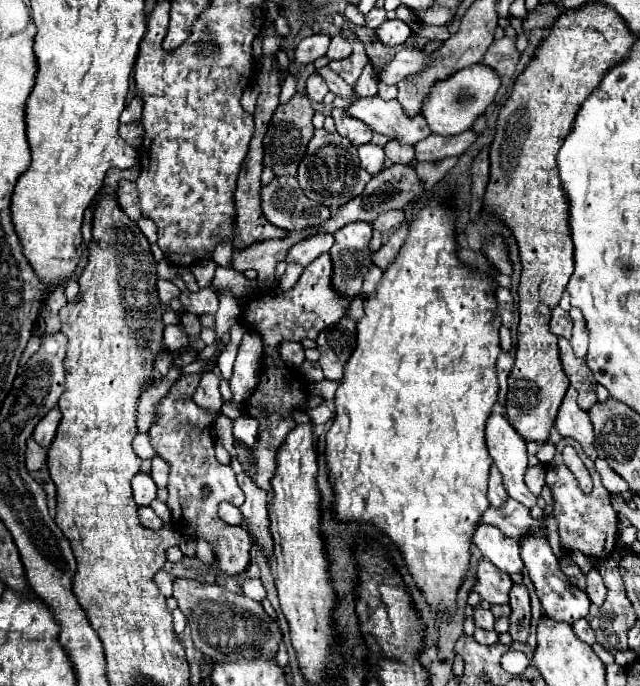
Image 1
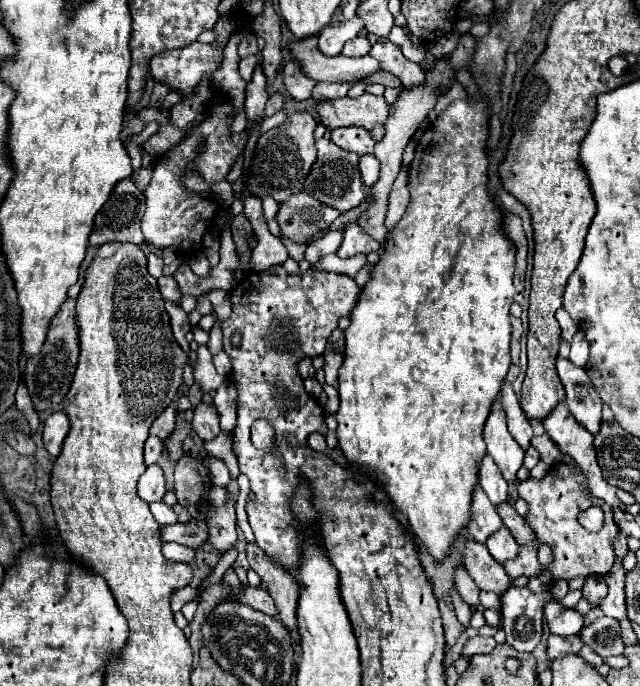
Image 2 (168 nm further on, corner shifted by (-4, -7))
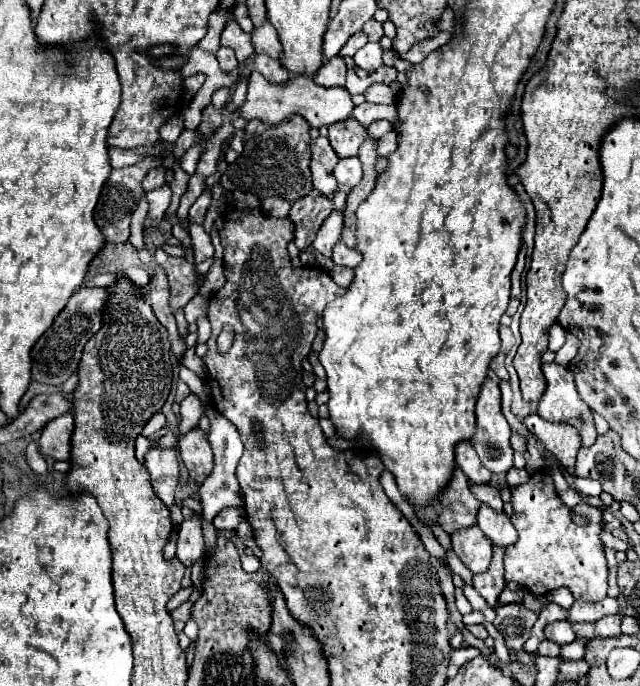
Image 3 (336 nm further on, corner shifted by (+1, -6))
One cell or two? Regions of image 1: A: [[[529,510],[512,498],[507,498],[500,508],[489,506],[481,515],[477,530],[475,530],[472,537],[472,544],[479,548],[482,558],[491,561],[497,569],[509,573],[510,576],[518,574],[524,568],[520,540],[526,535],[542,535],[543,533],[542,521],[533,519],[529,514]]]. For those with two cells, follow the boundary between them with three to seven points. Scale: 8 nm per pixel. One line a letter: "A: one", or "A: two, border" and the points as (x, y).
A: two, border (479, 524), (493, 524), (507, 536), (519, 540)

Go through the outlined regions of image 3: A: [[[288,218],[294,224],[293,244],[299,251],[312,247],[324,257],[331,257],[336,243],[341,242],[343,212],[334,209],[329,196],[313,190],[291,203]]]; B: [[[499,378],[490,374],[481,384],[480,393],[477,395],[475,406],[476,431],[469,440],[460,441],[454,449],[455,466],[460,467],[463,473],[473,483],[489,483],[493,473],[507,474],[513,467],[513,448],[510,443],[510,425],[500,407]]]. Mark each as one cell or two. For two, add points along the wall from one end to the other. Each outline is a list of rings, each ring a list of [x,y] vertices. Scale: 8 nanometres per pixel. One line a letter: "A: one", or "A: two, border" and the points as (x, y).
A: two, border (334, 209), (319, 226), (311, 242), (312, 244)
B: two, border (469, 440), (479, 461), (492, 474)

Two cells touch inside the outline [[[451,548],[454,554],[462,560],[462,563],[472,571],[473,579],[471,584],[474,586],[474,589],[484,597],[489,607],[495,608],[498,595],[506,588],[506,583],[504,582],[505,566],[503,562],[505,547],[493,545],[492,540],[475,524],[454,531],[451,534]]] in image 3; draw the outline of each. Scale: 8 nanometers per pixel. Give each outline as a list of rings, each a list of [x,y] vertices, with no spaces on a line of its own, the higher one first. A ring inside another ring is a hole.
[[[475,525],[454,531],[451,548],[473,574],[484,573],[492,560],[492,540]]]
[[[493,545],[493,555],[488,571],[473,574],[471,584],[484,597],[489,607],[497,606],[498,595],[506,588],[504,556],[505,547]]]

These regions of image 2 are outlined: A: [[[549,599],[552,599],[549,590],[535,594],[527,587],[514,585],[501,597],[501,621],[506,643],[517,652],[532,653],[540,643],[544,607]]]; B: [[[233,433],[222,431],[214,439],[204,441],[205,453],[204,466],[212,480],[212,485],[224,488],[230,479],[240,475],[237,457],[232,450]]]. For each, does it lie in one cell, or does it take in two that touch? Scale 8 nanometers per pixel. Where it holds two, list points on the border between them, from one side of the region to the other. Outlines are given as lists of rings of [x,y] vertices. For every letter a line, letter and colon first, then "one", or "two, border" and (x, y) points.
A: one
B: two, border (207, 457), (217, 456), (226, 466), (232, 478)

